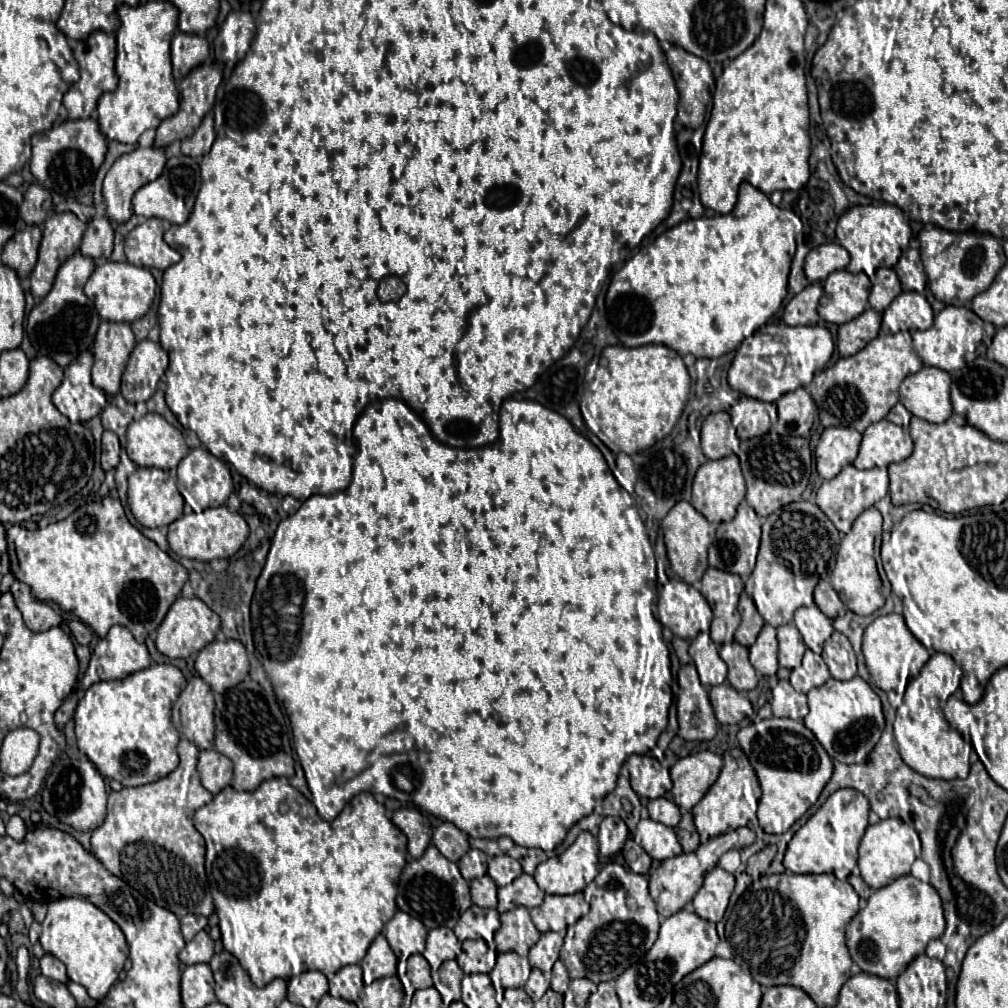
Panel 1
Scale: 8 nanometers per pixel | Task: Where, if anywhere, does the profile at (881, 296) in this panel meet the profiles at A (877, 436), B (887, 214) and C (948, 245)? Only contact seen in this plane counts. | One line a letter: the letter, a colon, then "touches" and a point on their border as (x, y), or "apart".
A: apart
B: touches (878, 269)
C: apart

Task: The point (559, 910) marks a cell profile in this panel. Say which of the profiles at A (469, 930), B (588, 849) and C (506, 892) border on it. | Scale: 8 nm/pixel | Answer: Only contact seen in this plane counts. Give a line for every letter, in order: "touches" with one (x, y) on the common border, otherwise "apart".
A: apart
B: touches (564, 894)
C: touches (540, 904)

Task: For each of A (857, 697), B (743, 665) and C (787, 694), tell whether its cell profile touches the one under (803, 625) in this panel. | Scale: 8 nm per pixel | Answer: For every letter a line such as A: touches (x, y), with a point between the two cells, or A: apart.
A: apart
B: apart
C: apart

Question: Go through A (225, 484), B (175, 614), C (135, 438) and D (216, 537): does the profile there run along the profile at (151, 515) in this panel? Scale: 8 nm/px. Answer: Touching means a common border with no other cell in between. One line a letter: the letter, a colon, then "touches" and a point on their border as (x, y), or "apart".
A: touches (179, 492)
B: apart
C: touches (154, 467)
D: touches (176, 519)

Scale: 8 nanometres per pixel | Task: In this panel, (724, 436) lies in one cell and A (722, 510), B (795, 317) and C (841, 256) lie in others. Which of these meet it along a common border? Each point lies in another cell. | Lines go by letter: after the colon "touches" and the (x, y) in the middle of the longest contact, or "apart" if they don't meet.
A: touches (722, 457)
B: apart
C: apart

